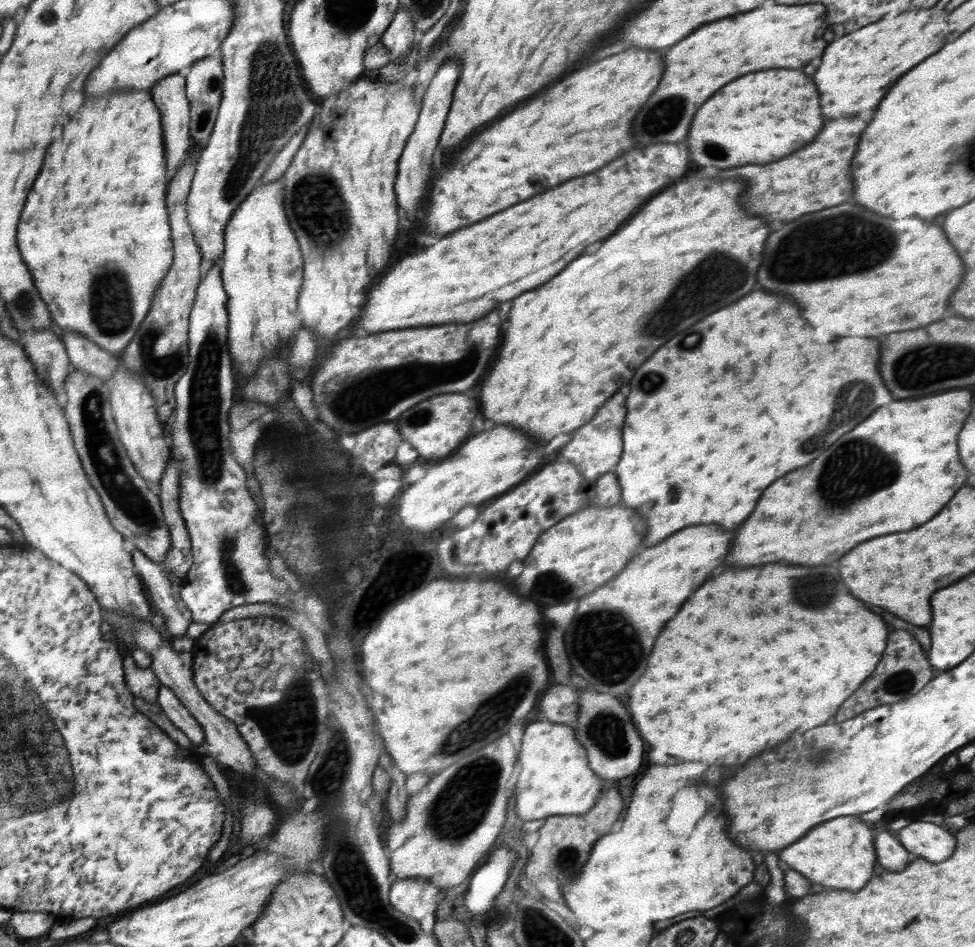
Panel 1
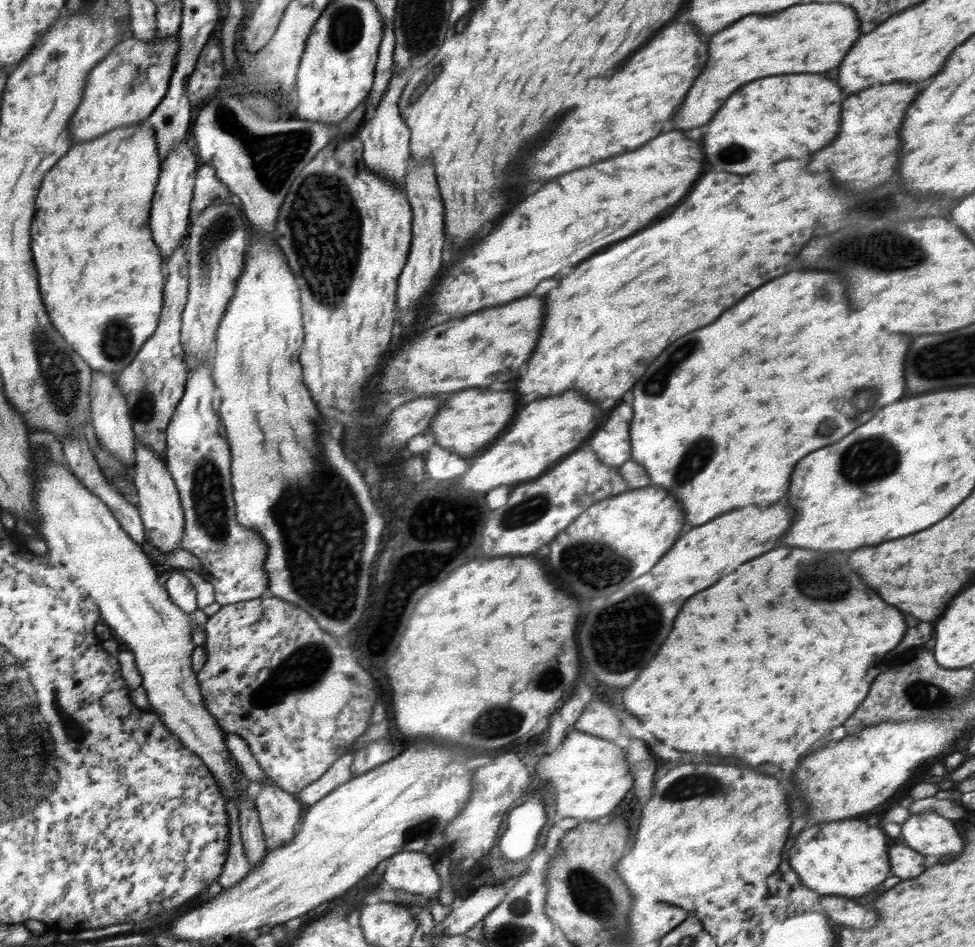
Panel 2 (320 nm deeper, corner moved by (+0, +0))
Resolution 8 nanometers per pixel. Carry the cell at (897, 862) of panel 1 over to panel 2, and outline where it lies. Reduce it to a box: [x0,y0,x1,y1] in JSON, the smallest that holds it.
[888,844,928,880]

